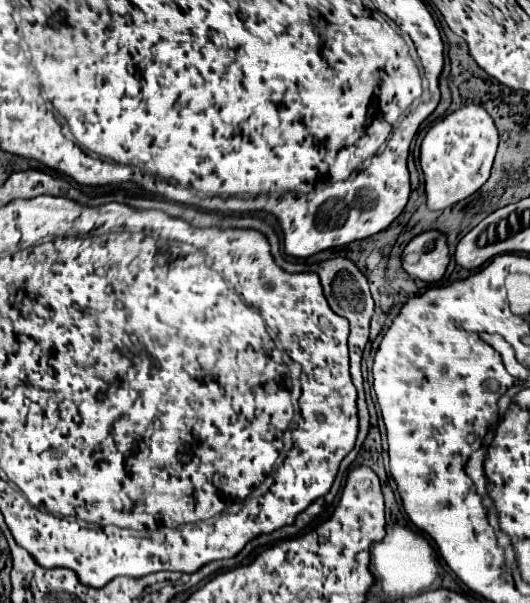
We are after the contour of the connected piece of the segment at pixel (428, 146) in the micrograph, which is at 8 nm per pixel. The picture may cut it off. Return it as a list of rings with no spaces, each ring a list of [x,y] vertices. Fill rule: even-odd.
[[[478,104],[462,106],[450,112],[438,124],[434,124],[424,136],[420,148],[420,166],[426,178],[428,208],[444,210],[472,196],[488,180],[496,148],[498,148],[498,130],[490,114]]]

